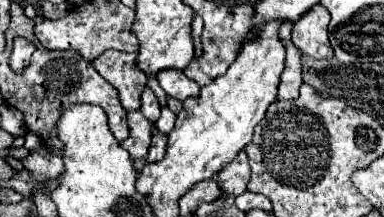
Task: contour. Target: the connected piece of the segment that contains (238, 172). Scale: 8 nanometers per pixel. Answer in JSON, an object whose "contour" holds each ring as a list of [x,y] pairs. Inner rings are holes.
{"contour":[[[240,151],[236,159],[222,173],[218,173],[220,189],[232,197],[238,197],[246,191],[248,179],[250,179],[250,165],[244,151]]]}

